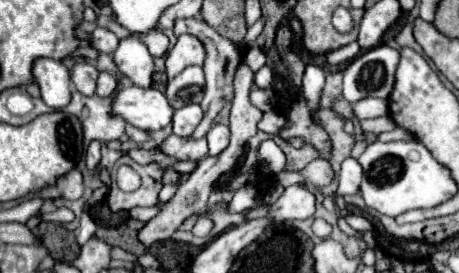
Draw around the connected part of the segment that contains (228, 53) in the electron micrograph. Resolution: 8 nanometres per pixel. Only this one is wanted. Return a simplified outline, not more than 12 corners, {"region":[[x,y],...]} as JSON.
{"region":[[200,18],[178,20],[174,34],[206,44],[204,118],[190,138],[204,138],[234,96],[242,50]]}

